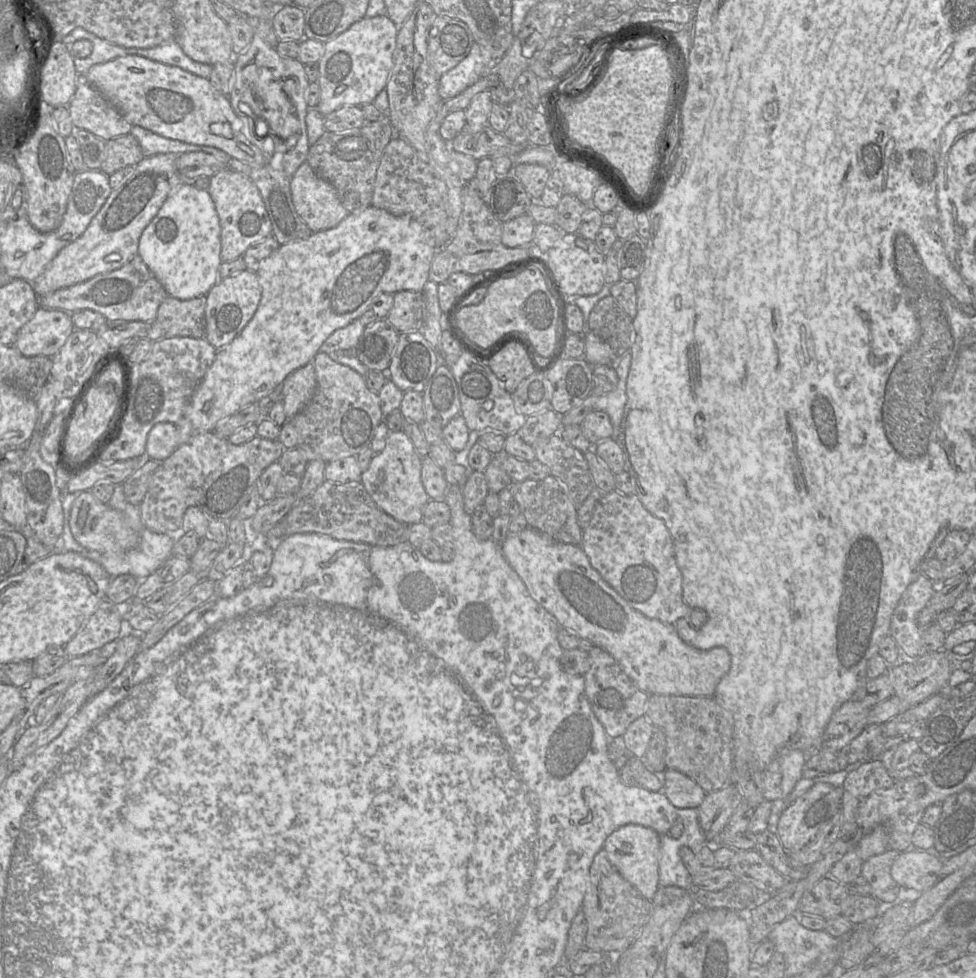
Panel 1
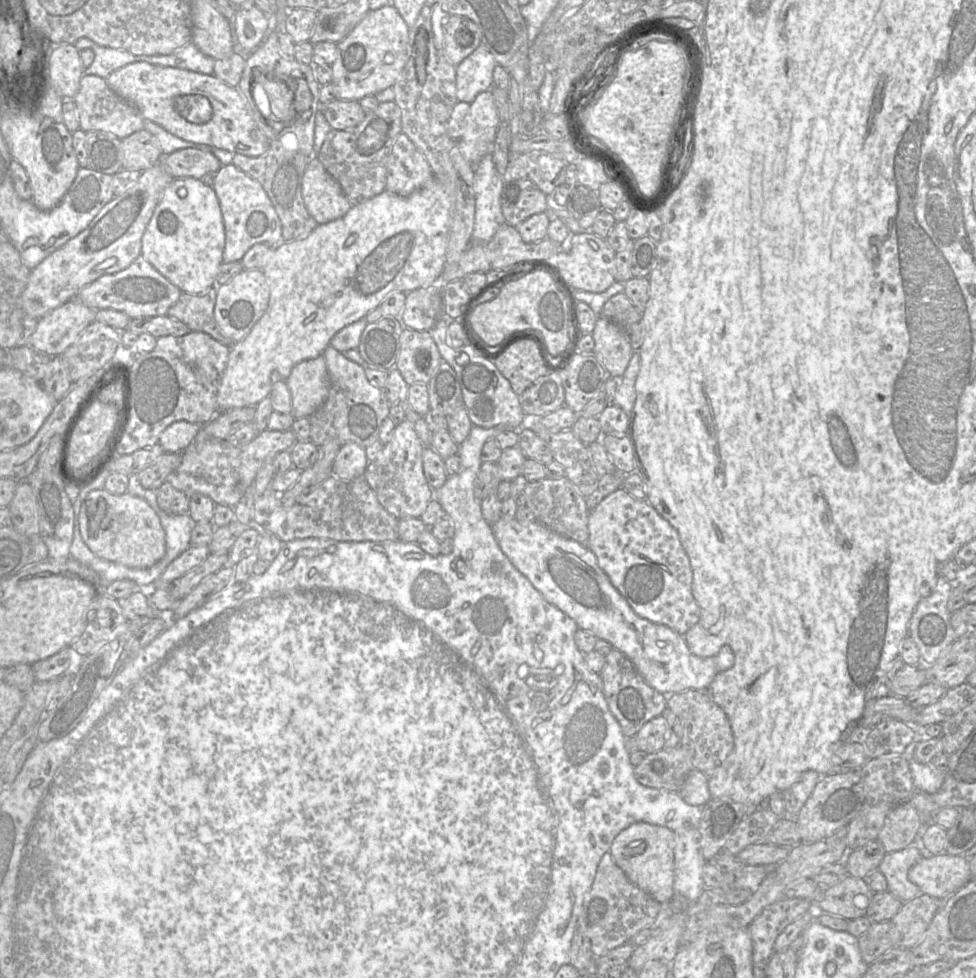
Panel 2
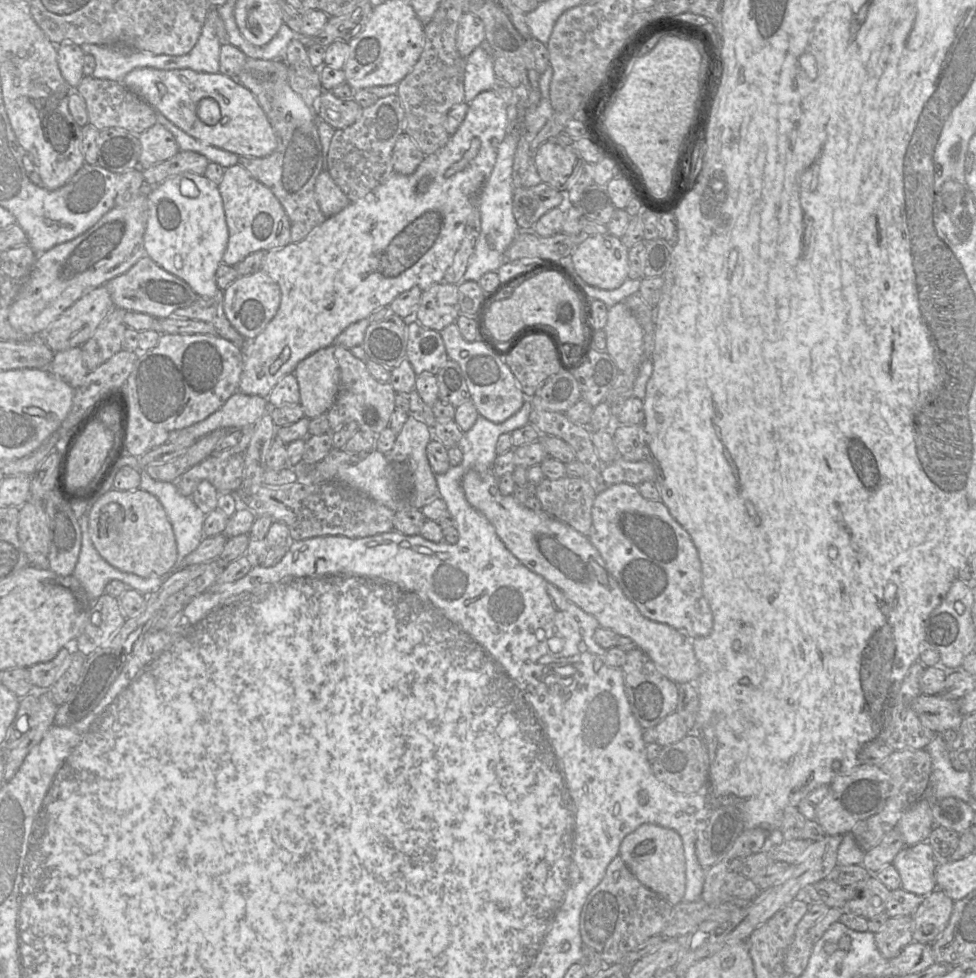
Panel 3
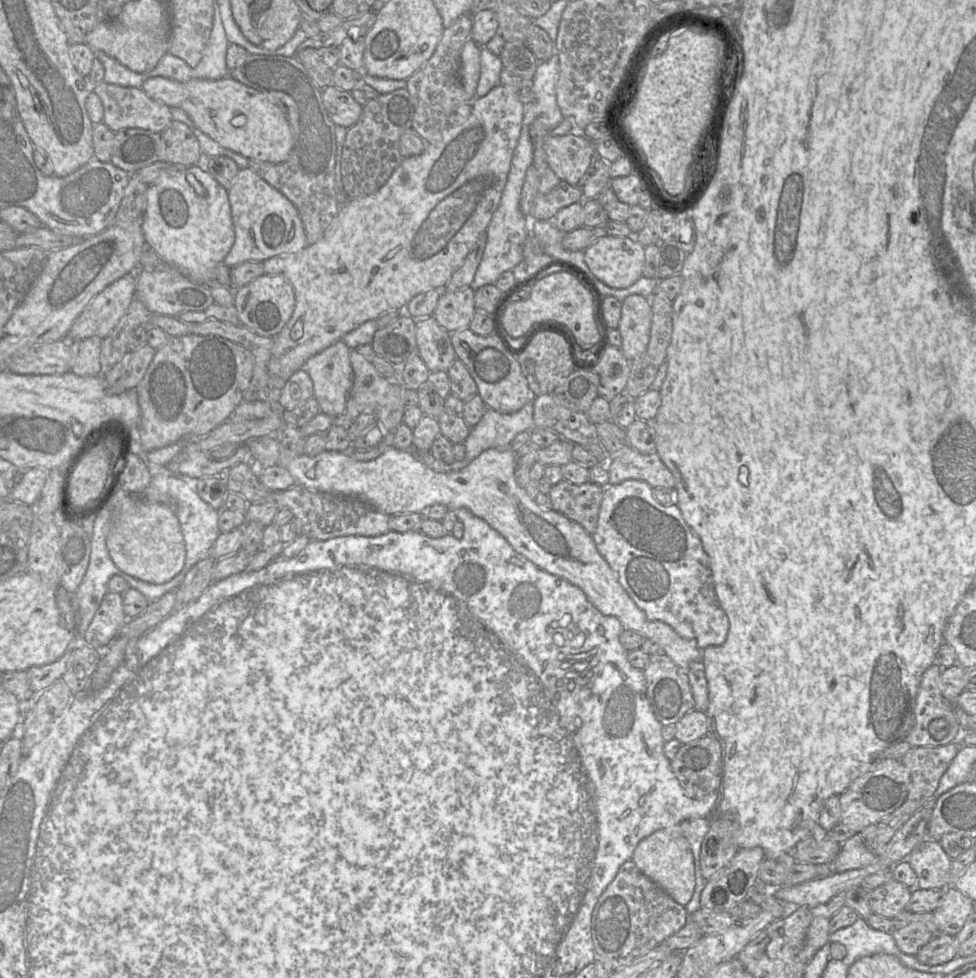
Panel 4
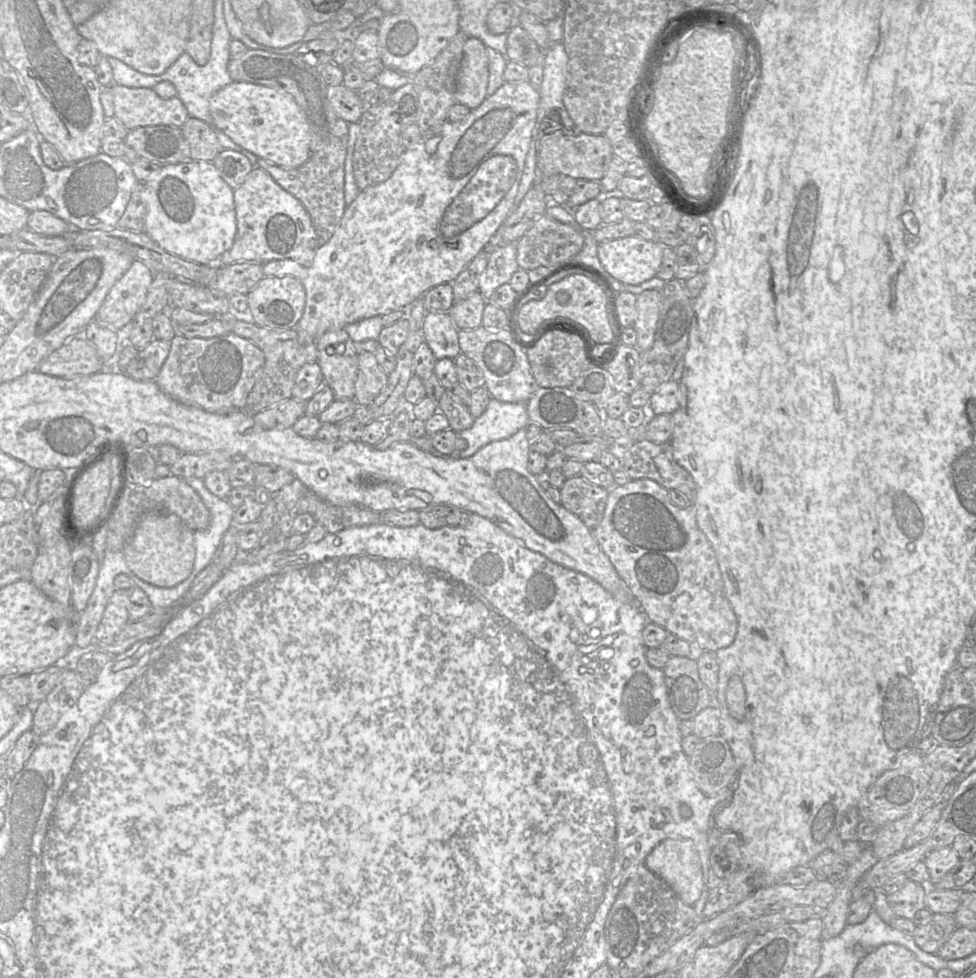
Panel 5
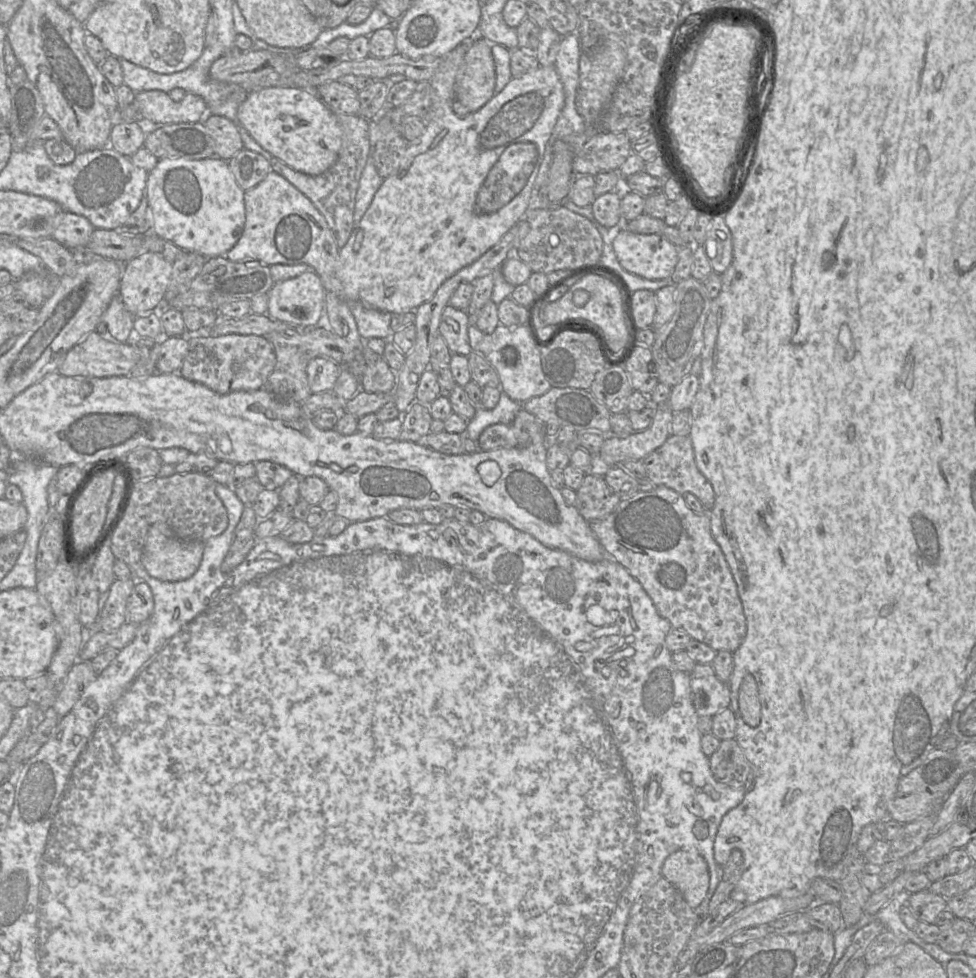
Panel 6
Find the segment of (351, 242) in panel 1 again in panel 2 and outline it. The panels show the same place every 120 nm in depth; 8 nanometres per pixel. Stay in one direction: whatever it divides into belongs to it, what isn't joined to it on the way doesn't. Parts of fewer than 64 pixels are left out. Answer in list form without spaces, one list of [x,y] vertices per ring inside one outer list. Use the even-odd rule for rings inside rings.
[[[435,179],[425,187],[406,197],[401,197],[384,190],[380,194],[364,202],[351,206],[342,217],[324,224],[318,224],[308,235],[289,242],[281,241],[279,244],[272,247],[261,268],[270,288],[267,310],[253,326],[249,334],[230,347],[227,366],[218,387],[218,409],[220,411],[226,411],[246,406],[256,406],[261,400],[270,395],[274,383],[280,380],[286,381],[296,364],[322,355],[324,350],[330,345],[330,340],[338,331],[361,318],[365,318],[370,311],[381,304],[388,293],[408,293],[415,289],[425,288],[432,283],[438,283],[446,263],[452,206],[452,196],[448,195],[444,186]]]

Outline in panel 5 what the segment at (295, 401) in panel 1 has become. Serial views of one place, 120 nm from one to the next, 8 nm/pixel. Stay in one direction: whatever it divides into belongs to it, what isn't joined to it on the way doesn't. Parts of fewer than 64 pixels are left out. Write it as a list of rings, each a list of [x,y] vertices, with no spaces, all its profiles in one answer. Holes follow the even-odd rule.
[[[344,328],[328,331],[316,340],[318,356],[316,362],[321,368],[324,383],[334,395],[334,400],[353,399],[358,373],[358,349]]]

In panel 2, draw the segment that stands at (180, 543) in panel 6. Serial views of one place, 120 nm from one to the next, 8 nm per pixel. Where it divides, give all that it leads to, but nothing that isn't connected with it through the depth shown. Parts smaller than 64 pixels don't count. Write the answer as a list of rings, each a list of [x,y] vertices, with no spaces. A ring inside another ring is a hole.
[[[106,490],[91,491],[81,506],[79,527],[84,543],[96,556],[130,568],[149,568],[166,553],[159,516],[144,499],[127,492],[114,495]]]

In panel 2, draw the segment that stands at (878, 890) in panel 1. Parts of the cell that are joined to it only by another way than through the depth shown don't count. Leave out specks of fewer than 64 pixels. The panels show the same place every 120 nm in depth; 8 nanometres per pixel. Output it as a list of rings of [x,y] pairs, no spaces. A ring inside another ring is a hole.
[[[915,846],[886,853],[878,870],[885,876],[888,892],[903,903],[923,895],[922,890],[908,878],[909,869],[923,858]]]

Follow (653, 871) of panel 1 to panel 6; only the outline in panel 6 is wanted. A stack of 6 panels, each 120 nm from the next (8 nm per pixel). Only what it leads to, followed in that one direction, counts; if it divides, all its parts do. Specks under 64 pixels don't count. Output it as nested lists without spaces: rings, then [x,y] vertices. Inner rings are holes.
[[[677,850],[667,857],[662,876],[683,895],[692,909],[696,909],[709,889],[709,869],[705,859],[695,850]]]

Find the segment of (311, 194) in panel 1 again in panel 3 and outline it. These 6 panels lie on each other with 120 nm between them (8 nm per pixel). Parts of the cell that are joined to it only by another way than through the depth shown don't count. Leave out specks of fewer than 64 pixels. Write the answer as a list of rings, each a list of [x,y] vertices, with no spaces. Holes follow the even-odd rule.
[[[323,169],[316,179],[315,194],[319,207],[326,217],[335,215],[350,203],[327,169]]]

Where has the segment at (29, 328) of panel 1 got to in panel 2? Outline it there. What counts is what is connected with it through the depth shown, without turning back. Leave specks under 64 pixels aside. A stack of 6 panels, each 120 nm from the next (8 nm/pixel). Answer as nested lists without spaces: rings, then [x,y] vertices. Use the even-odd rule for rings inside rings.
[[[71,299],[38,320],[29,346],[50,356],[62,353],[93,321],[96,310],[78,299]]]

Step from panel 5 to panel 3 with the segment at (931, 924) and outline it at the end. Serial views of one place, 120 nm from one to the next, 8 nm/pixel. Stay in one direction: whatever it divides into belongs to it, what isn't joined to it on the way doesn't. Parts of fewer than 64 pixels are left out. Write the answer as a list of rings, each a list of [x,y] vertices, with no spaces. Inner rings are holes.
[[[911,916],[892,917],[874,934],[876,946],[883,957],[891,959],[913,942]]]

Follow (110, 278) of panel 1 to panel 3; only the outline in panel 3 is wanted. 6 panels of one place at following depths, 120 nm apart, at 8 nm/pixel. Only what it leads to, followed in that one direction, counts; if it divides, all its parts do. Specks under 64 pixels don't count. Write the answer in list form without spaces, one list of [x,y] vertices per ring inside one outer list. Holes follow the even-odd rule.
[[[147,255],[140,258],[127,272],[104,285],[114,307],[146,313],[158,319],[170,317],[175,310],[188,307],[199,298],[187,282],[163,269]]]

